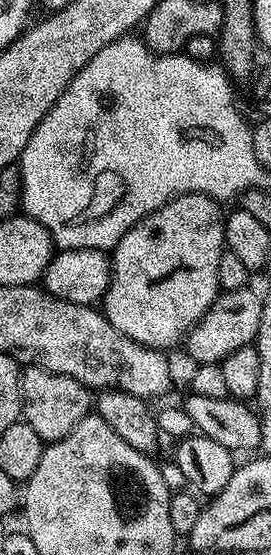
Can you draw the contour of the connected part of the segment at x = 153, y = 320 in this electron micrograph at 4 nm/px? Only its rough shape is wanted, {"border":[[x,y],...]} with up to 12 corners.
{"border":[[176,196],[111,253],[104,317],[169,350],[221,291],[221,205]]}

